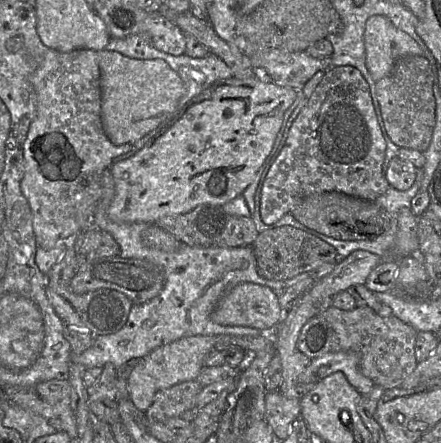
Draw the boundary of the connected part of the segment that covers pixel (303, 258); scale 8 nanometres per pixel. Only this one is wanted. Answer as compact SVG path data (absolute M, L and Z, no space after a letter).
M271 226L259 232L252 244L259 273L271 281L297 278L304 273L313 273L325 263L338 259L337 250L327 242L295 226Z

